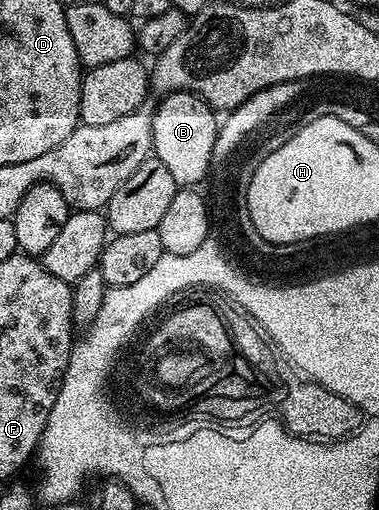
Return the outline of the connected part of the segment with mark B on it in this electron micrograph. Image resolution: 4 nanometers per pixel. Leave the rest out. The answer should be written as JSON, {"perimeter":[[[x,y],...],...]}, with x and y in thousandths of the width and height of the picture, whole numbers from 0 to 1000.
{"perimeter":[[[464,176],[456,184],[435,186],[420,200],[427,202],[404,210],[404,308],[441,325],[443,337],[454,337],[454,353],[464,353],[472,367],[520,367],[520,357],[538,355],[544,339],[559,333],[559,294],[580,245],[578,225],[536,192],[493,176]]]}

